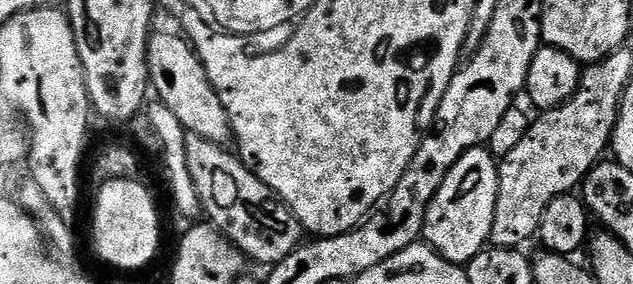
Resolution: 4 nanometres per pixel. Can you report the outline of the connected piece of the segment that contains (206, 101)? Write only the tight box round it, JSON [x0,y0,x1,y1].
[147,32,232,146]

